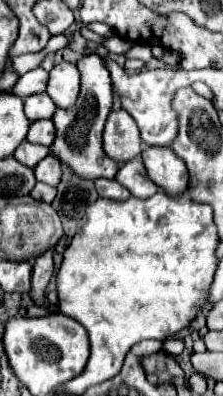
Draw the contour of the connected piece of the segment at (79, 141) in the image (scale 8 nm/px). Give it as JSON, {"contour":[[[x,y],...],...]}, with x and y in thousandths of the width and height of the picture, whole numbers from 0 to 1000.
{"contour":[[[390,136],[345,157],[345,177],[363,187],[363,237],[345,258],[300,273],[300,278],[256,278],[238,293],[247,323],[256,323],[256,348],[220,369],[229,389],[256,394],[274,409],[309,414],[318,429],[345,444],[435,455],[435,449],[516,449],[534,414],[498,404],[462,384],[462,318],[480,303],[480,288],[498,283],[498,258],[507,258],[507,222],[498,222],[498,197],[489,177],[471,167],[471,152],[444,136]]]}

